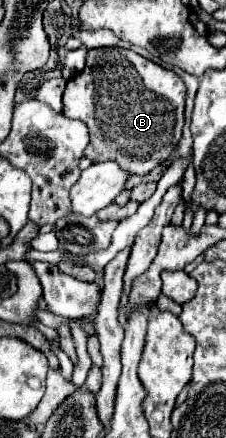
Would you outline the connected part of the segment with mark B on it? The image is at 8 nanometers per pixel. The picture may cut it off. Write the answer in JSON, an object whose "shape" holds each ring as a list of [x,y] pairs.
{"shape":[[[89,49],[85,69],[67,81],[63,105],[65,117],[79,119],[89,127],[91,143],[85,157],[93,163],[117,161],[133,175],[145,175],[167,161],[181,139],[185,83],[171,69],[131,49]]]}

